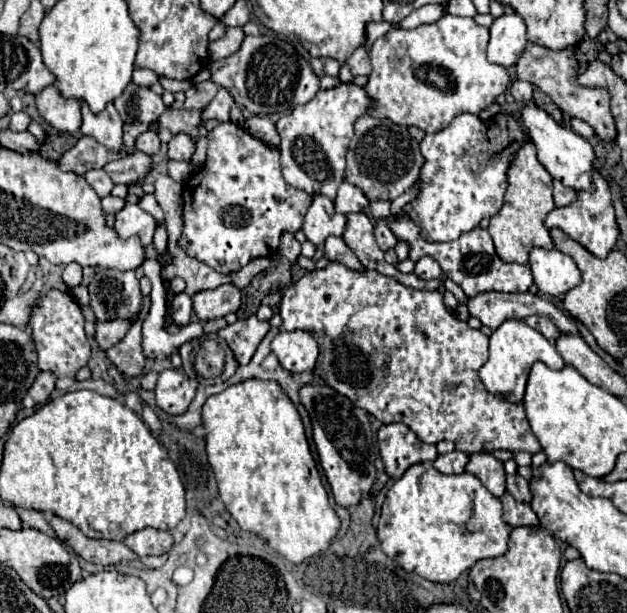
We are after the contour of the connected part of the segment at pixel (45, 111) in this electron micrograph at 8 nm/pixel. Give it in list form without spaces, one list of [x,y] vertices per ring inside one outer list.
[[[55,85],[45,87],[37,95],[37,111],[57,131],[75,133],[81,127],[81,107],[79,107],[79,101],[63,99],[57,93]]]

